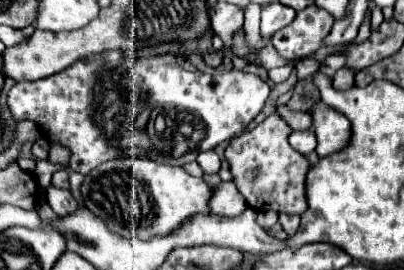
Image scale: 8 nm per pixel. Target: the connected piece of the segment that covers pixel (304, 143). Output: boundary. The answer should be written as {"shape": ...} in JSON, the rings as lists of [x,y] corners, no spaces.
{"shape":[[[303,130],[303,132],[293,132],[289,136],[289,144],[301,152],[301,154],[309,154],[315,150],[315,144],[317,144],[317,138],[313,134],[313,130]]]}

